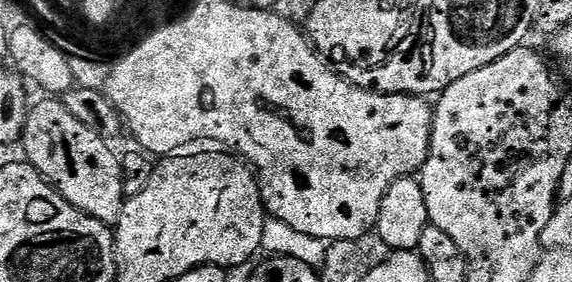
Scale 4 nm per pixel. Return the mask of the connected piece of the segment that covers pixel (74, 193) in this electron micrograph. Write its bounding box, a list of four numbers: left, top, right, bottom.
[22,100,124,224]

